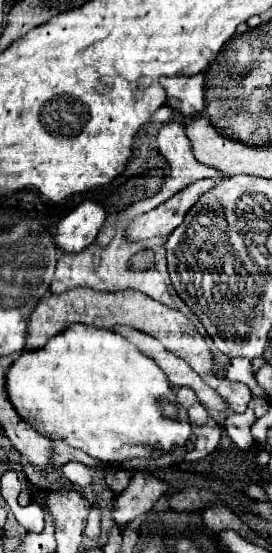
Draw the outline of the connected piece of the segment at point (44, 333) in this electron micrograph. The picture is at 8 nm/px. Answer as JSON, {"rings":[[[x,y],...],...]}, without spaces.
{"rings":[[[77,287],[59,295],[47,295],[45,299],[41,299],[35,307],[35,311],[31,313],[29,319],[29,335],[27,335],[27,345],[31,349],[43,347],[43,343],[47,343],[55,333],[67,329],[71,323],[85,323],[85,325],[93,325],[93,327],[113,327],[113,325],[129,325],[135,327],[139,331],[145,331],[153,337],[157,337],[171,353],[179,355],[181,359],[185,359],[199,375],[201,379],[211,385],[227,403],[235,413],[243,413],[247,409],[247,403],[251,401],[251,389],[245,383],[235,383],[229,381],[227,377],[223,379],[215,379],[215,375],[211,375],[211,363],[215,363],[205,337],[195,331],[193,323],[177,309],[171,309],[155,299],[151,299],[149,295],[141,293],[141,291],[133,291],[133,289],[125,289],[125,291],[95,291],[89,287]]]}

